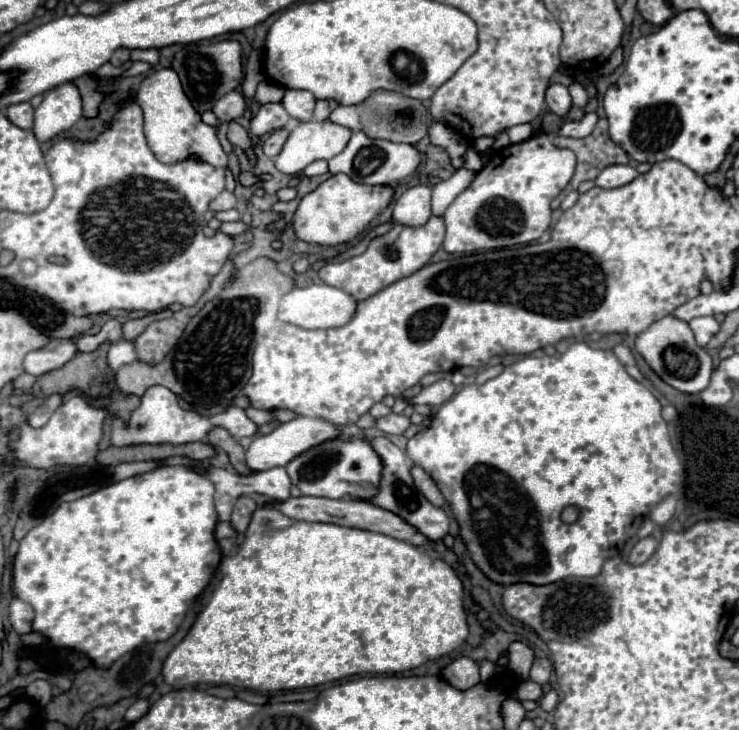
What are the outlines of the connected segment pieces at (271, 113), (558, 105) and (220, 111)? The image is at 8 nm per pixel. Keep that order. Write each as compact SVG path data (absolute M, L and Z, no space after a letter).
M263 104L259 112L251 118L251 132L255 136L263 136L277 128L285 128L289 122L289 114L281 104Z
M549 84L547 90L545 90L545 102L547 102L551 112L555 112L559 116L565 116L567 110L571 108L571 96L569 96L567 86L563 86L563 84Z
M237 90L227 92L221 100L217 100L217 104L215 104L215 108L213 108L213 114L215 114L221 122L237 120L243 112L245 112L245 98L243 98L243 94L237 92Z

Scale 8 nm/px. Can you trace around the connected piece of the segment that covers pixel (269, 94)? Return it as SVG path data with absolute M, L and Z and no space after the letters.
M261 82L257 86L257 94L255 94L255 100L281 100L285 94L285 90L281 86L273 86L273 84L267 84L267 82Z

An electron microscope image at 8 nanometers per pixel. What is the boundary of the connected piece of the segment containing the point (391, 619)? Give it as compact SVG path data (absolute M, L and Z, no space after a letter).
M257 508L251 524L245 532L245 542L239 546L239 552L223 558L221 562L221 582L213 592L209 604L201 610L189 634L179 642L167 660L163 662L163 680L174 689L182 689L187 684L229 685L236 690L255 690L255 692L277 692L277 690L295 690L295 688L313 688L325 682L341 680L358 675L398 675L410 671L427 660L441 658L443 654L459 648L467 638L467 618L463 610L463 584L453 572L449 564L441 558L433 558L431 554L415 548L409 542L395 540L385 534L359 530L359 528L343 528L337 524L323 522L293 522L289 528L281 530L281 512L273 508Z

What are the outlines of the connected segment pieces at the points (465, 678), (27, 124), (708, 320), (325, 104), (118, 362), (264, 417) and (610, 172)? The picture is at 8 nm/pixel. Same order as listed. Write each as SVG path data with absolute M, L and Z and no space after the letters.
M459 658L459 660L455 660L447 668L443 668L441 676L449 684L453 684L453 688L457 688L457 690L469 690L469 688L473 688L473 686L477 686L481 682L481 678L479 678L479 666L471 658Z
M21 102L21 104L13 104L7 108L7 118L19 126L19 128L33 128L33 106L29 102Z
M701 316L701 318L693 318L689 322L695 340L699 346L707 346L707 342L719 332L719 322L713 316Z
M319 100L317 106L315 106L315 116L313 118L315 120L327 120L333 108L337 108L337 102L333 102L333 100Z
M121 340L121 346L111 346L107 352L107 364L109 368L117 370L123 364L131 364L137 360L137 352L135 352L135 342L131 340Z
M251 406L245 410L245 414L247 414L247 416L249 416L249 420L253 420L257 426L267 424L267 422L271 422L271 420L273 420L271 412L267 412L267 410L257 410L257 408L251 408Z
M613 164L613 166L605 168L605 170L597 176L595 184L597 184L599 188L619 188L619 186L629 184L629 182L635 180L637 176L639 176L639 172L637 172L633 166L629 166L629 164Z

